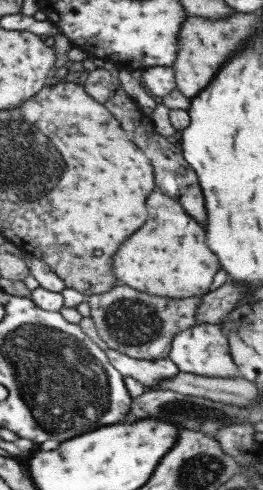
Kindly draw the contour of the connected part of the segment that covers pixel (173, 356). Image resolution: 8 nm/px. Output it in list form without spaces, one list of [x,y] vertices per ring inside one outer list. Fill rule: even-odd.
[[[197,324],[174,336],[169,358],[178,366],[180,372],[197,376],[232,378],[239,369],[231,356],[229,341],[219,324]]]

